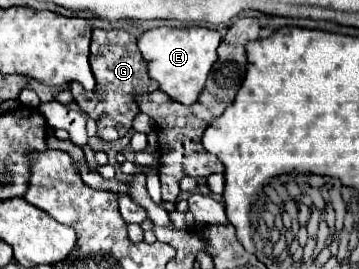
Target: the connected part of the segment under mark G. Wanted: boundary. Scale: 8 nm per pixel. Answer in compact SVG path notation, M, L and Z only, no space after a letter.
M94 30L90 46L90 66L96 78L96 88L88 92L80 88L80 84L70 84L68 90L80 110L96 120L96 136L104 142L112 142L122 138L132 128L132 120L140 112L134 98L146 92L154 92L158 84L148 76L148 68L138 52L136 38L126 30Z

